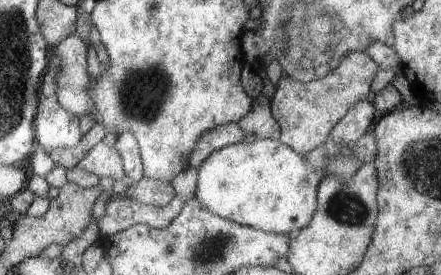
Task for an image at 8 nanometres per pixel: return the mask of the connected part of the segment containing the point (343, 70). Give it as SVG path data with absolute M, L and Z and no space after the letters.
M353 52L347 54L333 72L329 72L317 82L301 84L281 76L271 98L271 116L281 128L279 142L301 156L319 148L333 130L333 126L349 112L351 106L371 98L371 82L377 78L377 72L379 66L369 58L367 52Z

